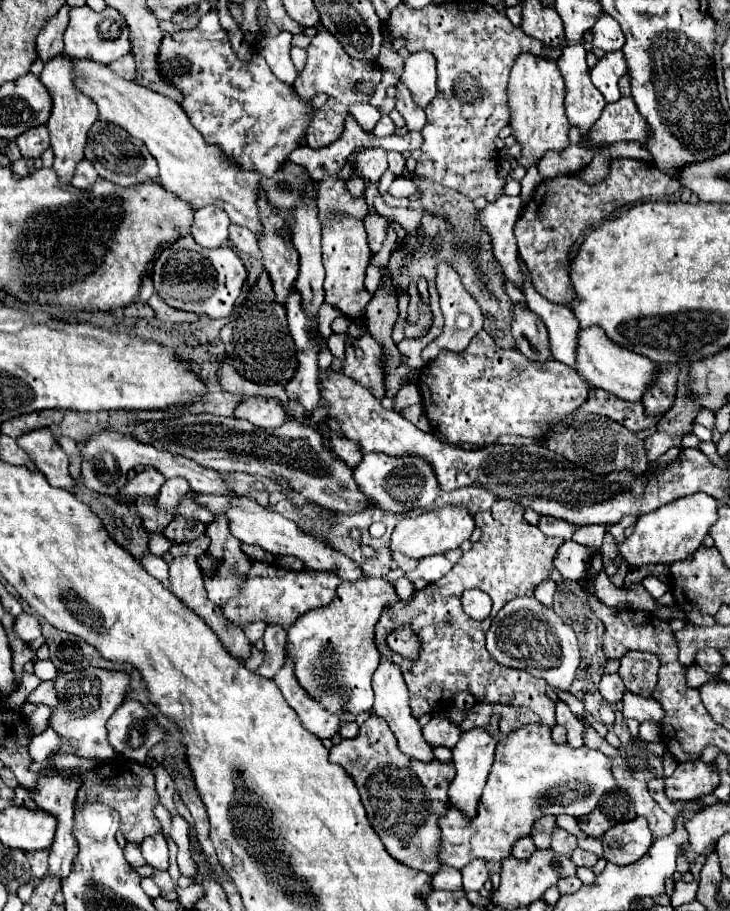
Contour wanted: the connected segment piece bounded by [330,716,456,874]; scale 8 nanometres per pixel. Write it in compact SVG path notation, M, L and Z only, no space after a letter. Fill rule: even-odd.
M370 716L362 726L360 732L354 740L342 740L340 744L330 748L330 762L340 764L356 782L360 796L362 796L362 804L366 808L368 820L374 828L374 832L380 836L380 840L384 842L386 850L400 860L402 864L416 868L416 870L424 870L428 874L436 874L440 870L440 828L438 828L438 818L442 818L448 810L448 786L456 774L454 764L442 764L438 760L430 762L430 764L422 764L418 760L408 758L406 754L402 754L398 750L396 744L396 736L392 734L392 730L386 726L386 722L378 716ZM388 768L392 770L402 770L402 774L388 774Z

